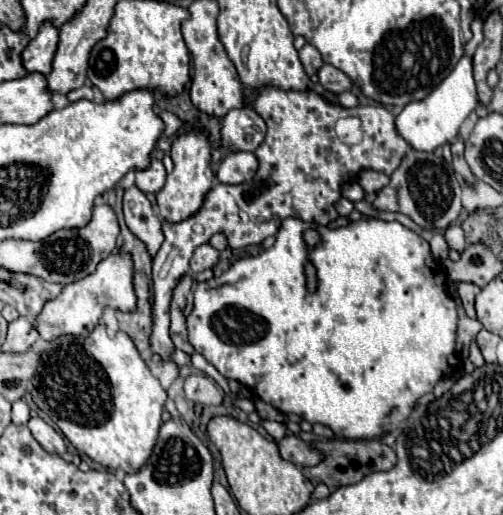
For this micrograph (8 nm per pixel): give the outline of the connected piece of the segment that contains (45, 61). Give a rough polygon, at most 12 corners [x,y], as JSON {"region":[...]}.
{"region":[[44,23],[22,51],[28,73],[48,75],[56,53],[58,29]]}

